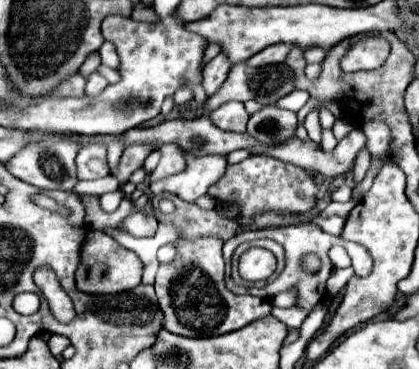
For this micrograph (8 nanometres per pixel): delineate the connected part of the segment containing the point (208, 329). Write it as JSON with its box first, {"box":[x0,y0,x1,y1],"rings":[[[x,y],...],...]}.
{"box":[155,237,271,337],"rings":[[[199,237],[195,241],[179,239],[175,241],[177,255],[171,263],[161,263],[157,269],[155,277],[155,291],[159,299],[159,309],[163,311],[163,327],[169,333],[181,335],[181,337],[217,337],[225,335],[231,331],[237,331],[245,325],[249,325],[255,319],[261,319],[271,313],[271,303],[261,297],[253,295],[235,295],[225,287],[223,279],[223,257],[221,257],[221,247],[223,241],[217,237]]]}

